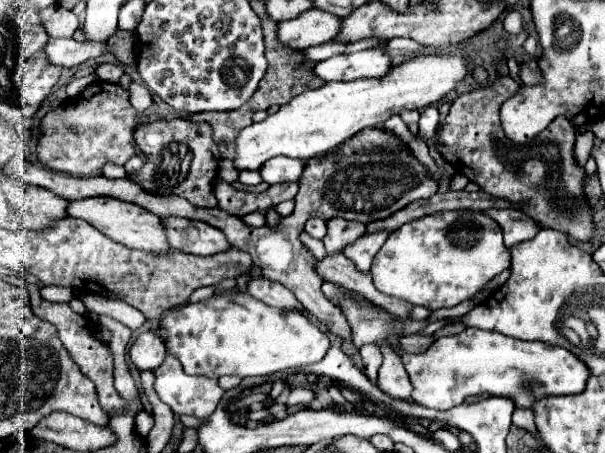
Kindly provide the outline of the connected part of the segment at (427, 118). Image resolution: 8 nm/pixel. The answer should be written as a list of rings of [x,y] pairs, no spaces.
[[[435,106],[431,108],[425,108],[421,112],[421,118],[419,118],[419,134],[427,140],[433,140],[433,134],[435,134],[435,128],[439,124],[439,112]]]

